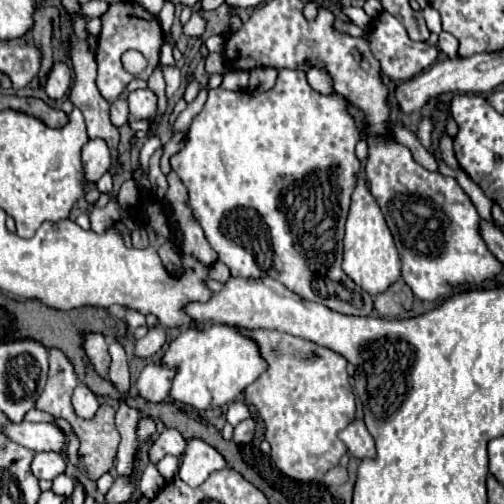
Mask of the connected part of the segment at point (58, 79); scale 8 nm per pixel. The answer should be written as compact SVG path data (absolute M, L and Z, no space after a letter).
M58 62L52 66L52 72L48 74L48 82L46 82L46 94L50 100L56 100L60 102L66 94L68 94L68 88L72 86L72 70Z

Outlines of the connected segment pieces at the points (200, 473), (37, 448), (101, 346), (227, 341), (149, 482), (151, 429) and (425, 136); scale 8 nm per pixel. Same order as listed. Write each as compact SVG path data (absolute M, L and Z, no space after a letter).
M190 440L180 464L180 478L192 488L200 486L212 472L226 468L224 456L204 440Z
M12 422L4 428L4 432L10 440L34 452L62 452L62 446L66 442L66 436L58 430L58 426L48 422Z
M88 334L84 338L84 350L86 356L90 360L90 364L94 366L96 372L100 372L100 376L108 378L108 364L110 364L110 356L108 356L108 344L106 338L102 334Z
M212 324L204 330L190 328L182 332L170 342L160 364L176 370L170 396L196 410L220 408L234 402L234 398L266 370L266 362L260 358L256 344L226 324Z
M148 464L148 468L142 472L142 476L140 476L140 480L138 480L138 490L140 490L146 498L152 500L152 498L160 492L162 486L164 486L164 478L160 476L158 468L156 468L154 464Z
M142 416L140 424L136 426L136 434L140 436L140 446L150 442L150 438L156 436L156 422L150 416Z
M422 118L416 136L420 138L420 142L422 142L428 150L430 150L430 132L432 132L432 122L430 122L430 118Z

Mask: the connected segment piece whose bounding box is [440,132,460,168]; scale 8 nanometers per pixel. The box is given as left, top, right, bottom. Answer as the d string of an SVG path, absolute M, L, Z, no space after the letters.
M444 132L440 136L440 152L442 152L442 160L450 166L450 168L460 168L458 160L454 158L454 150L452 150L452 138L448 136L448 132Z

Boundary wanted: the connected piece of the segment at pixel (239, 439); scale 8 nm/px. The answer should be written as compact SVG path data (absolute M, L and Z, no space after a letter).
M248 418L248 420L242 420L236 428L234 428L234 442L236 444L244 444L244 442L250 442L252 440L252 436L254 436L254 428L256 428L256 424L254 424L254 420L252 418Z

